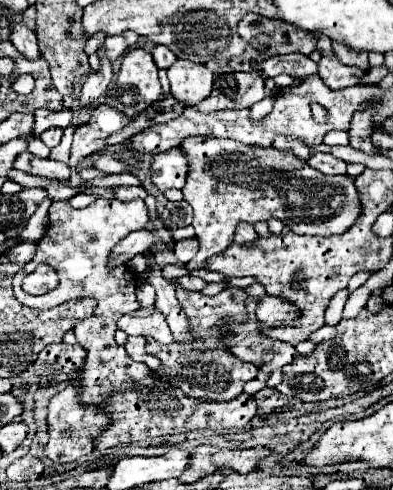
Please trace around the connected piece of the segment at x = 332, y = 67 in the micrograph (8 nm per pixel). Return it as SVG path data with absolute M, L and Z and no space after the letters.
M313 34L313 36L317 38L315 48L321 52L321 60L319 60L321 80L333 90L341 90L341 88L359 84L359 80L365 76L365 72L359 68L353 68L353 66L343 66L331 50L331 40L325 38L323 34Z

